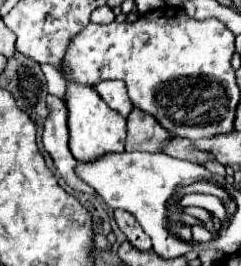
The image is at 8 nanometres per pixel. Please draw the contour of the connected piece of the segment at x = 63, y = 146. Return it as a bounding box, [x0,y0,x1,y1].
[42,94,94,194]

